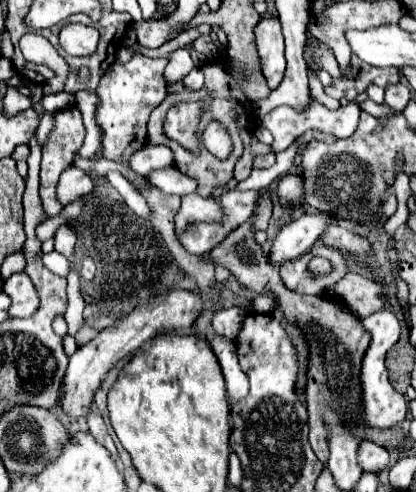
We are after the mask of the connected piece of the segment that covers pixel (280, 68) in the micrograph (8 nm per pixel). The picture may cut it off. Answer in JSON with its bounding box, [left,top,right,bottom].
[254,17,286,91]

